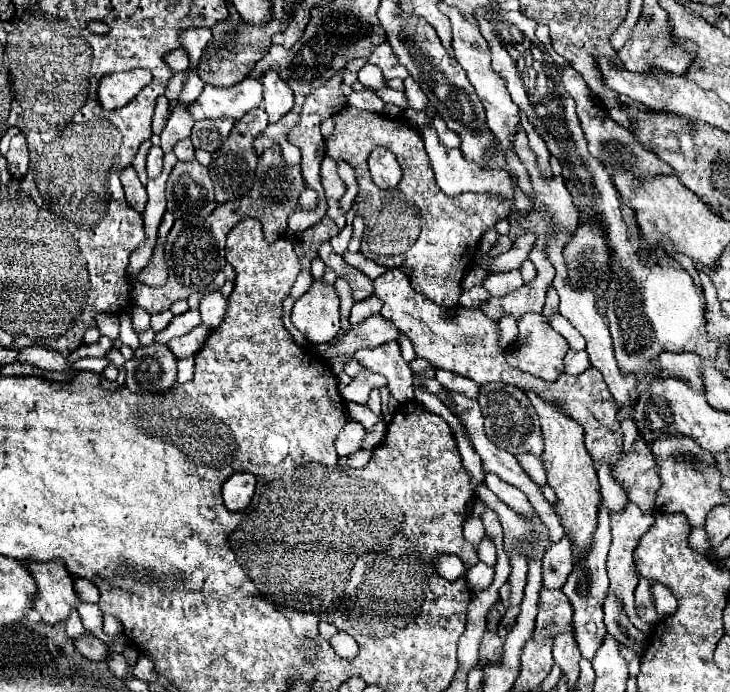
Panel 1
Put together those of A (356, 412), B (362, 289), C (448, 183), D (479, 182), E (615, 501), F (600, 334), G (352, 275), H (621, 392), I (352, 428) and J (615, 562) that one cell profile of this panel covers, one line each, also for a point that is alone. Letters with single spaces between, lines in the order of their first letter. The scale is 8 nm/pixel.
A
B G
C D
E
F H
I
J

